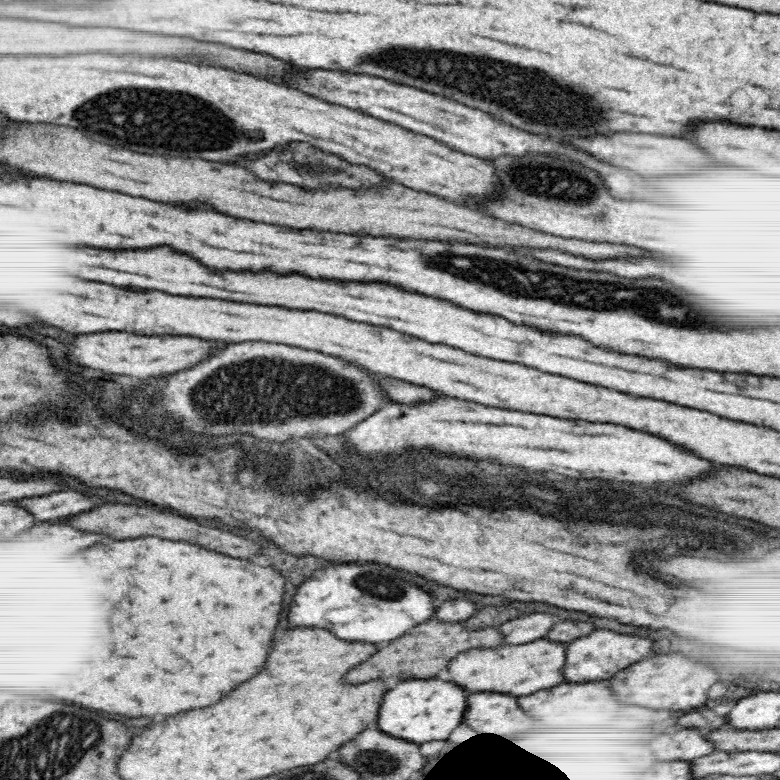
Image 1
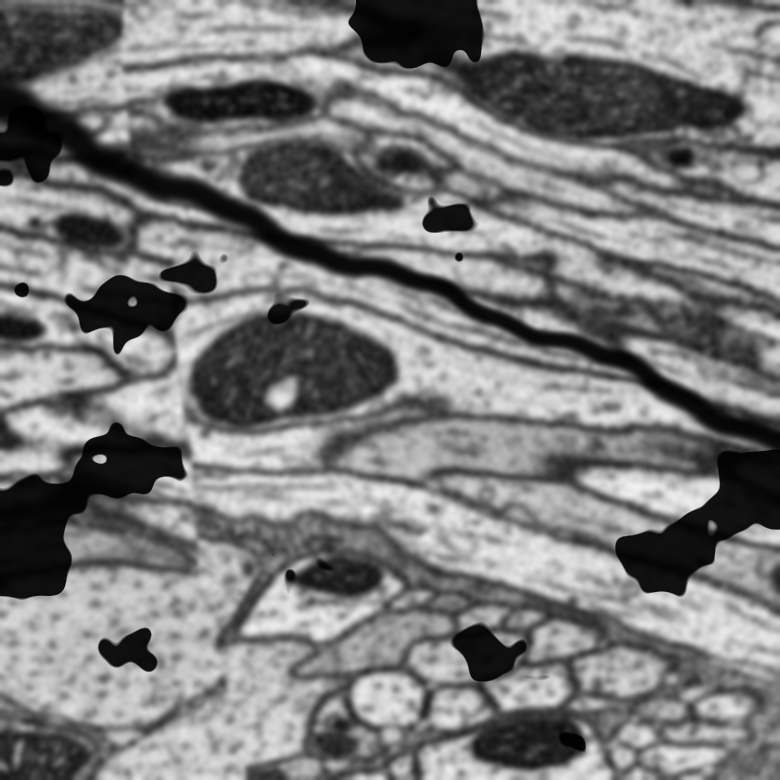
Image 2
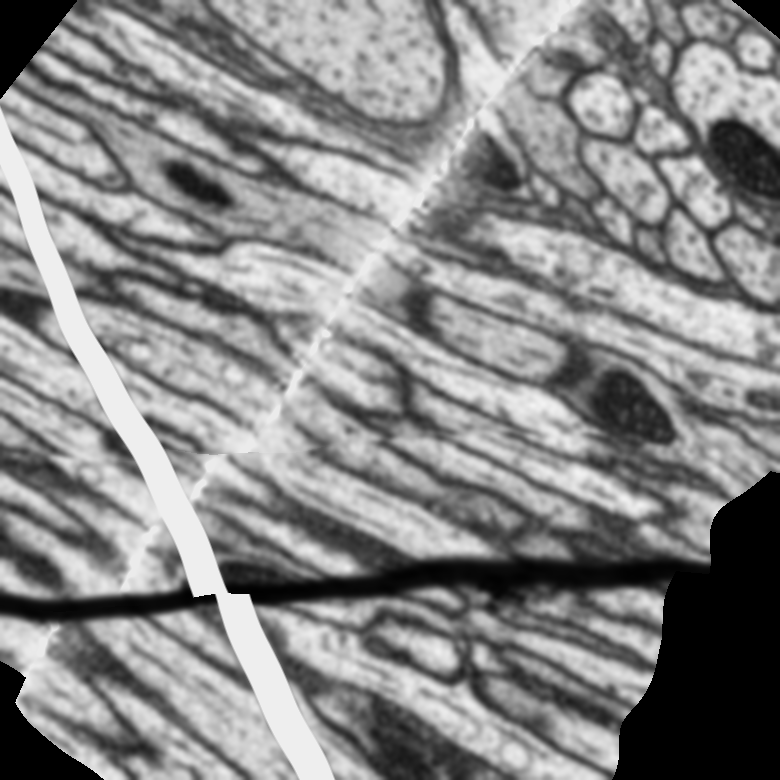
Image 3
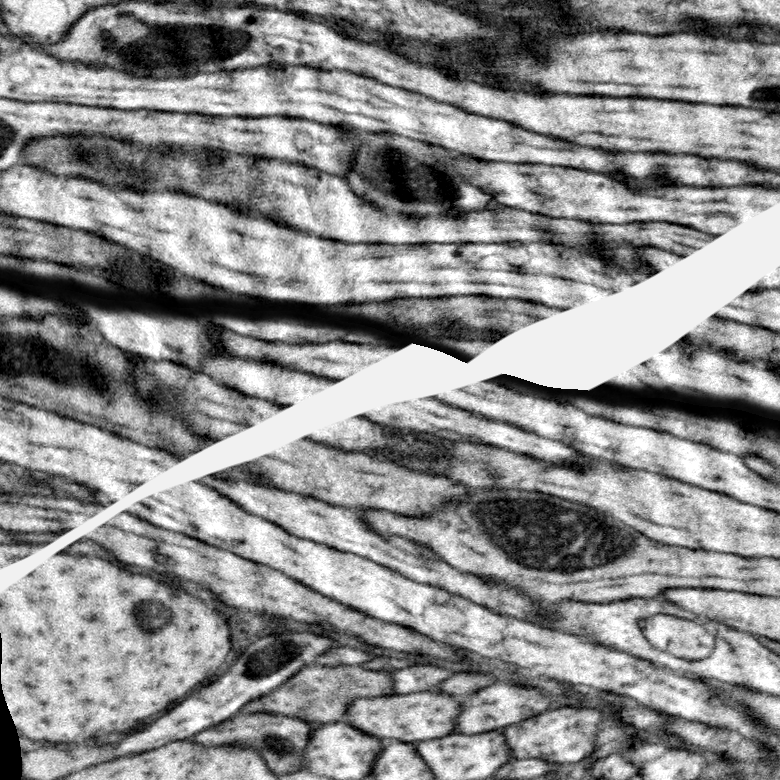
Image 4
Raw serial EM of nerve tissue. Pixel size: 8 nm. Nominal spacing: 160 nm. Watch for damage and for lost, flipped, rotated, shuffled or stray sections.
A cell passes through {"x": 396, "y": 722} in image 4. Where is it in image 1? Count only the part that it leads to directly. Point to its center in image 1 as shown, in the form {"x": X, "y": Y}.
{"x": 516, "y": 670}

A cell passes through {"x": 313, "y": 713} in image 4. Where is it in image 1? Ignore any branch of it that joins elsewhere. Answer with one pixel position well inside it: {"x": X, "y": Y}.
{"x": 424, "y": 652}

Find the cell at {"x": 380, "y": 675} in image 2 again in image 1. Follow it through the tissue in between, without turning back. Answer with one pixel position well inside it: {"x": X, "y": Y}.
{"x": 415, "y": 711}

